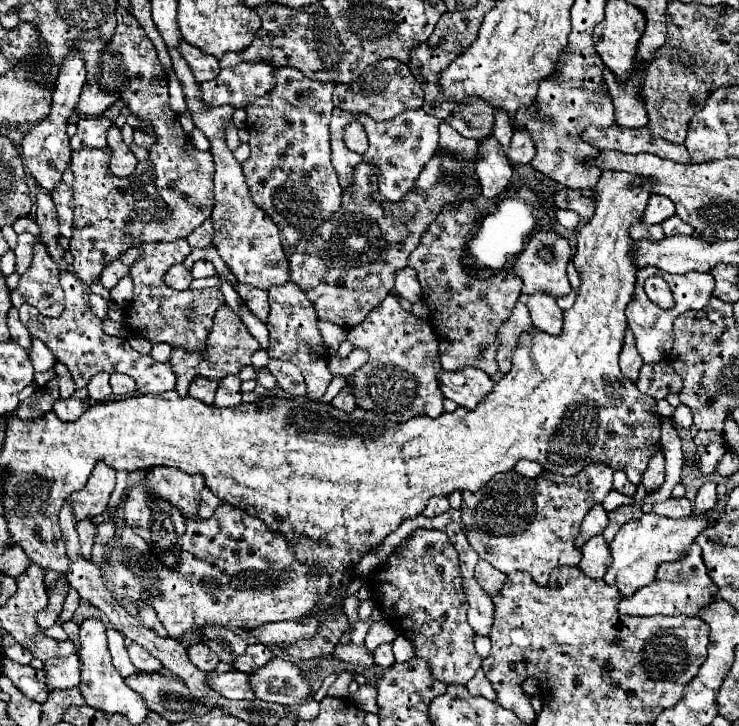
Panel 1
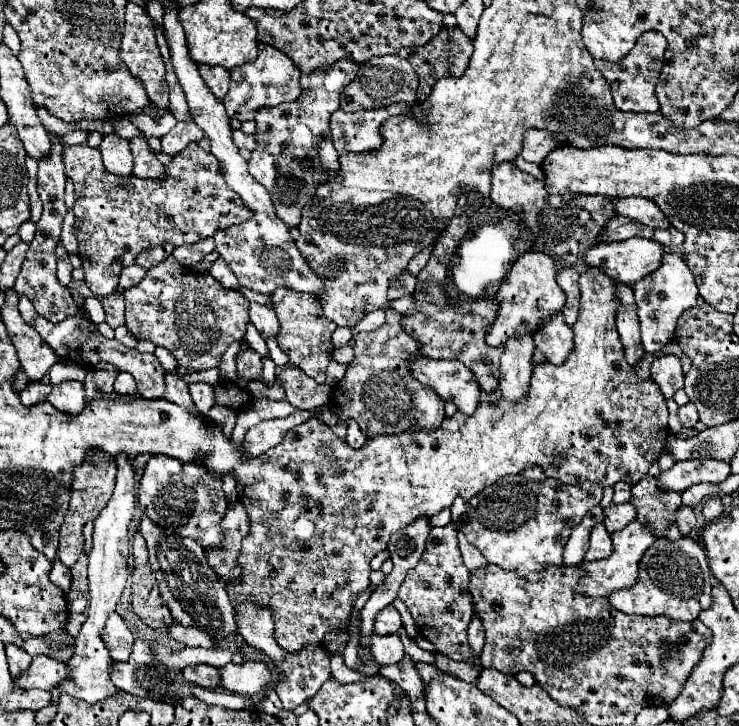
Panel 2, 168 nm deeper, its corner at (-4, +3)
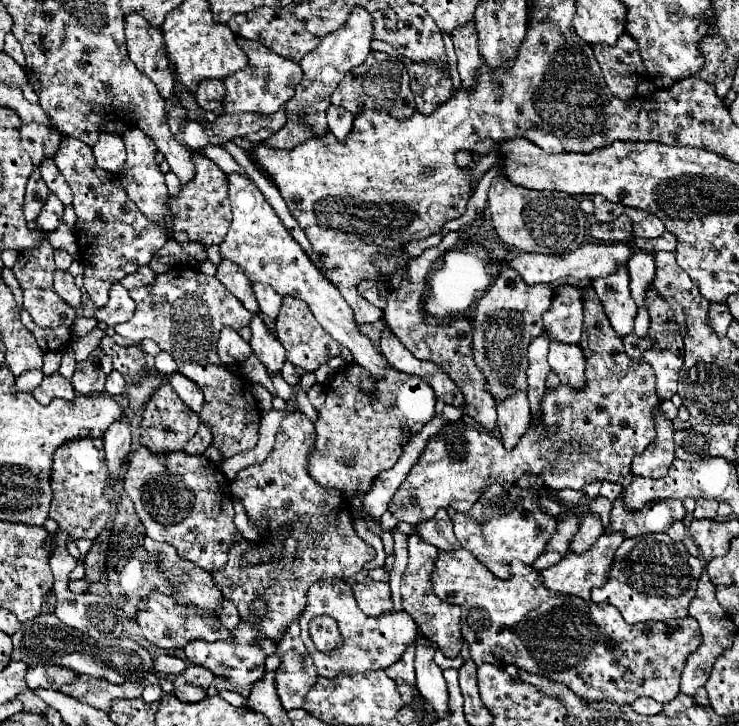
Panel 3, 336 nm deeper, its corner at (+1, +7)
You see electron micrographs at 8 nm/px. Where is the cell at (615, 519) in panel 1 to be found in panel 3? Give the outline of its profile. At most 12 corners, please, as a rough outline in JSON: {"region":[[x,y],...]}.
{"region":[[598,496],[590,500],[590,512],[600,516],[604,526],[610,522],[610,500]]}

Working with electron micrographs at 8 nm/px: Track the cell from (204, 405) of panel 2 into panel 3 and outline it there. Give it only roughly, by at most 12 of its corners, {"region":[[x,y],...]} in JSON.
{"region":[[172,374],[168,384],[178,398],[200,412],[204,396],[200,388],[182,376]]}

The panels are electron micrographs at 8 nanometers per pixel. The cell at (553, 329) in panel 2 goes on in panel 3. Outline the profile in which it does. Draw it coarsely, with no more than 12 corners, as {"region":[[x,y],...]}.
{"region":[[550,340],[548,362],[560,382],[586,388],[580,346]]}

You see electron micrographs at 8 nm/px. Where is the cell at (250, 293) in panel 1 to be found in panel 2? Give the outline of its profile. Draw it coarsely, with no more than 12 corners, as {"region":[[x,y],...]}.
{"region":[[251,302],[249,320],[263,338],[279,332],[277,316],[267,304]]}

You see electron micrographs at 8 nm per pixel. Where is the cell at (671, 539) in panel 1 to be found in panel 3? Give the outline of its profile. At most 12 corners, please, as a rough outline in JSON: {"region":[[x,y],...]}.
{"region":[[620,532],[602,534],[538,572],[544,588],[590,600],[606,582]]}

